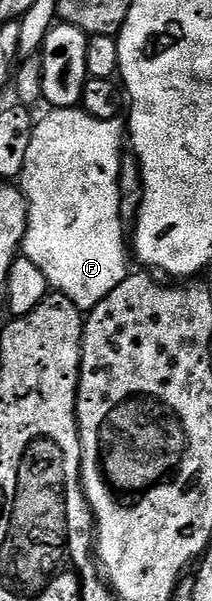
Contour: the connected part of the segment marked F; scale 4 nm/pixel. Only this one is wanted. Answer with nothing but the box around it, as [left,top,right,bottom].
[20,108,131,312]

